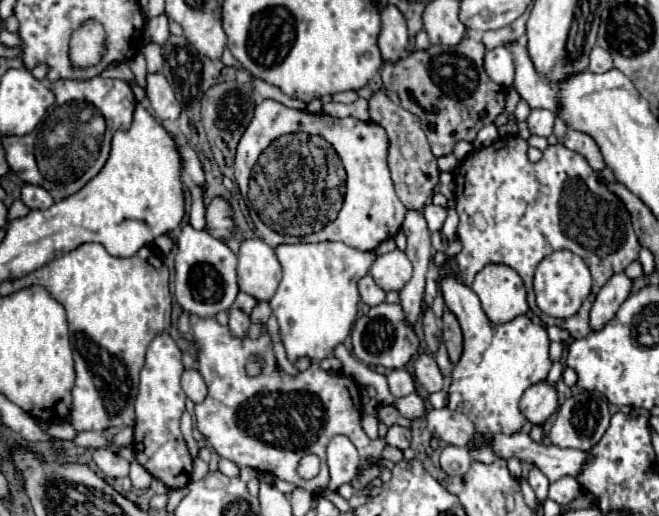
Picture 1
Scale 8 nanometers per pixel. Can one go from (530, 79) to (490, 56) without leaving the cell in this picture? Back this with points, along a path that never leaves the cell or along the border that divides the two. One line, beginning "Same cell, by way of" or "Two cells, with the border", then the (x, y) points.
Two cells, with the border (504, 46), (507, 47), (509, 51), (511, 51), (511, 55), (513, 55), (514, 59), (515, 76), (513, 79), (512, 88)

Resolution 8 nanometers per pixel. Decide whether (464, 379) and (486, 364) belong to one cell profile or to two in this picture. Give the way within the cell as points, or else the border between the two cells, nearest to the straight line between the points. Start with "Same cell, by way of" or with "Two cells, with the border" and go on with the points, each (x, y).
Same cell, by way of (469, 382)

